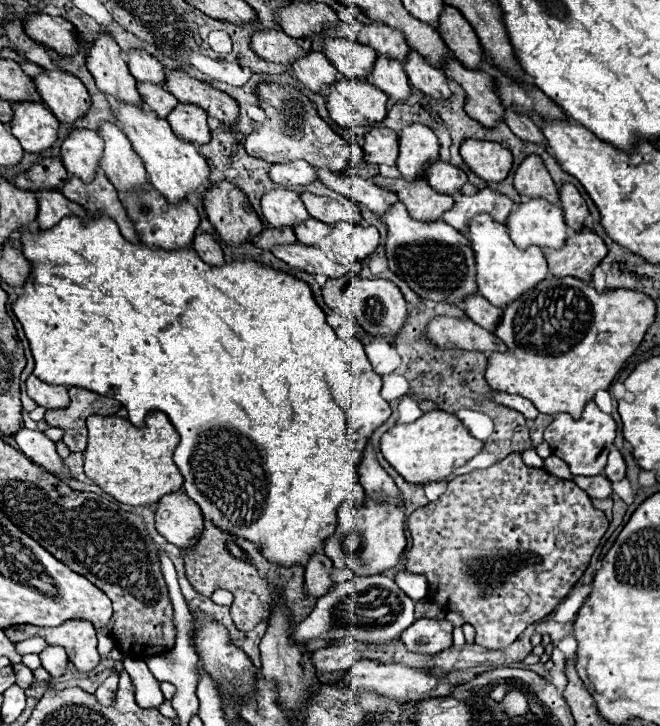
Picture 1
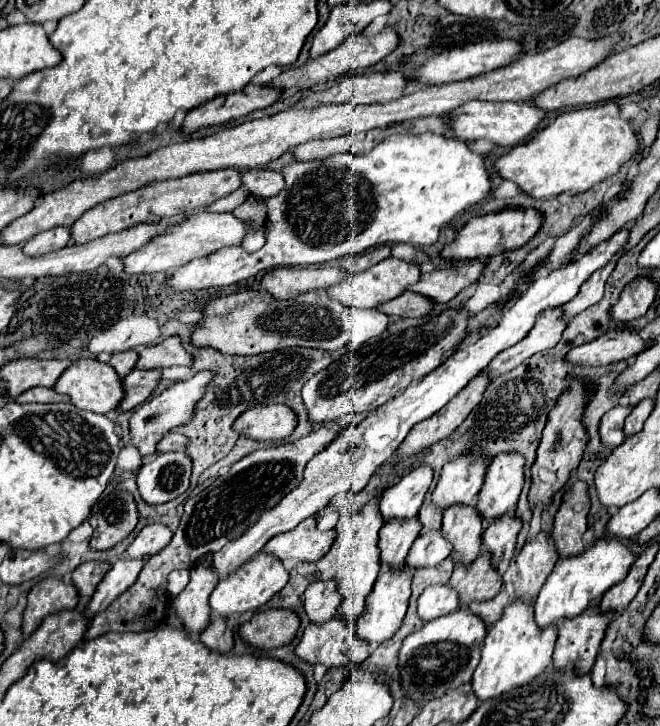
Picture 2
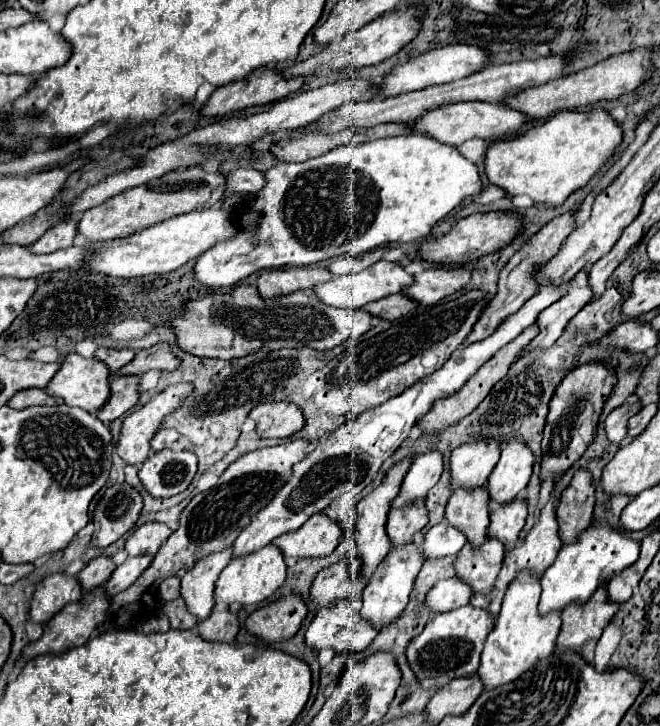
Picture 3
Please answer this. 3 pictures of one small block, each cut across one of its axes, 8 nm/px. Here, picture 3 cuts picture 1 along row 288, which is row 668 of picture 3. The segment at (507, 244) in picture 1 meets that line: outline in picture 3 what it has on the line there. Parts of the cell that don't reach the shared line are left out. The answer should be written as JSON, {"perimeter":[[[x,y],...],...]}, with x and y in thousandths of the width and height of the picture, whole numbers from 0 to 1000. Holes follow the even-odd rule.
{"perimeter":[[[803,785],[785,788],[785,793],[770,807],[748,868],[736,879],[730,912],[724,920],[724,928],[739,950],[782,937],[815,909],[836,901],[852,854],[848,854],[848,843],[833,843],[833,848],[815,848],[818,815],[821,815],[818,793],[812,793]]]}

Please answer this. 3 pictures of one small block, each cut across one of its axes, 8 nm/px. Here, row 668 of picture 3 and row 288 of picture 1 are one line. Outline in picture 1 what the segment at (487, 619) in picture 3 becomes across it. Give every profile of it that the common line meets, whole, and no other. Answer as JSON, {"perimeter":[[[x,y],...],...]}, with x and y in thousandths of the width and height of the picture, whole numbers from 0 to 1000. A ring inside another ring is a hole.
{"perimeter":[[[600,278],[585,289],[582,309],[588,314],[588,322],[579,339],[585,344],[591,372],[615,386],[633,408],[697,421],[706,408],[724,402],[718,347],[703,322],[697,322],[670,303],[639,306],[621,300],[609,278]]]}

